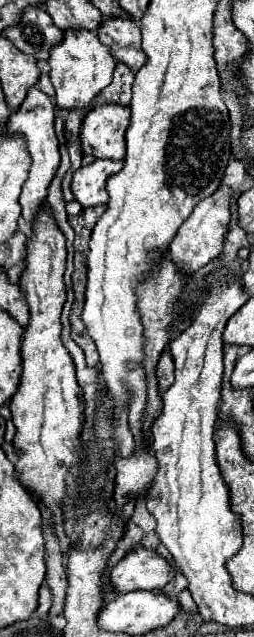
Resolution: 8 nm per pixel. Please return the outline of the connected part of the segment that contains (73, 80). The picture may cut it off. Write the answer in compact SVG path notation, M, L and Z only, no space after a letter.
M67 31L63 43L55 45L49 57L49 77L55 87L55 105L59 109L89 107L93 97L111 83L115 65L115 59L111 59L107 47L99 43L99 37L93 31Z

